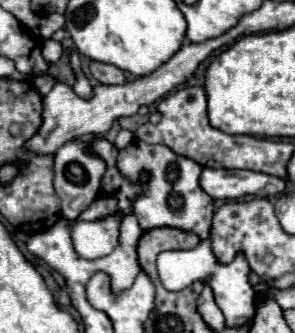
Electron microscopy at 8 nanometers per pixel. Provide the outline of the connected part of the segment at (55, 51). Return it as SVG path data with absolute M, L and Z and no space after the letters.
M44 40L42 42L42 56L48 62L56 62L62 56L62 50L64 48L62 48L60 42L54 42L54 40Z

